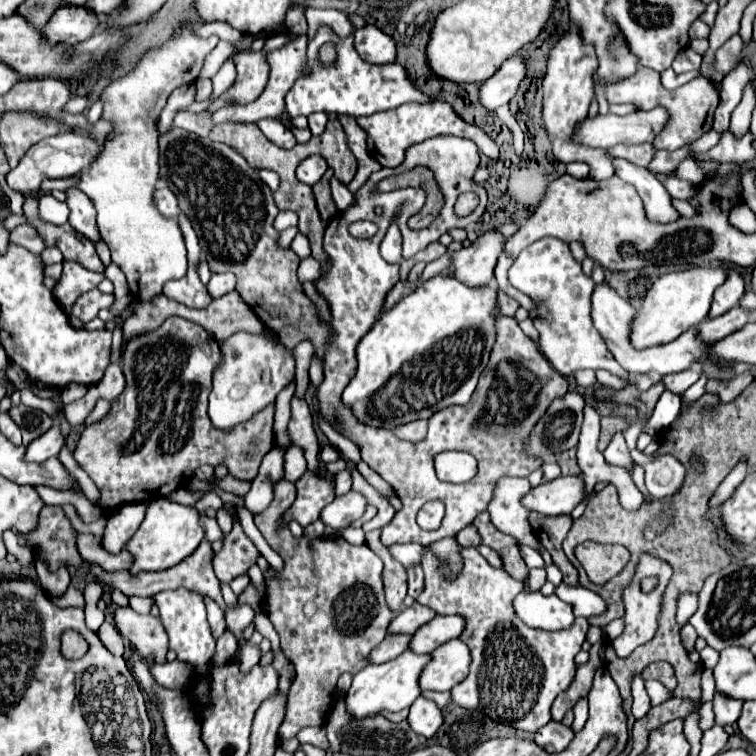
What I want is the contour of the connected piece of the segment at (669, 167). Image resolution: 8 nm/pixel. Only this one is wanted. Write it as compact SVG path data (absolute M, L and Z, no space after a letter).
M676 149L676 151L658 151L658 155L654 157L654 163L650 163L648 171L656 173L656 171L674 171L684 159L690 157L690 149Z

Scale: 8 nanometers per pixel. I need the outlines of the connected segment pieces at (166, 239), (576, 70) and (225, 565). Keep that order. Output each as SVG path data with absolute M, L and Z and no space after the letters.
M186 27L172 41L148 51L132 73L110 83L102 93L102 117L114 123L114 137L104 143L102 155L74 185L94 201L98 228L110 247L112 261L124 271L132 295L140 301L152 299L168 279L182 279L188 271L186 245L178 219L166 219L154 203L154 191L160 179L156 121L170 93L198 77L206 55L218 41L216 35L200 39L192 35L192 27Z
M578 31L566 33L560 43L550 51L548 57L548 71L542 81L542 91L544 91L544 127L552 135L552 151L554 157L562 163L572 163L572 161L584 161L590 165L590 179L592 181L604 181L614 175L614 157L606 153L606 149L592 149L584 147L580 143L574 143L572 137L576 133L576 127L588 117L588 107L594 99L594 81L592 73L596 67L596 55L590 45L584 45Z
M234 519L234 527L224 539L222 551L214 555L214 571L218 581L229 584L237 576L245 574L256 563L258 555L256 545L244 535L240 523Z

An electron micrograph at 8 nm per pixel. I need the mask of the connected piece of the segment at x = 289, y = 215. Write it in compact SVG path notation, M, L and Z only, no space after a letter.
M280 211L274 221L274 227L278 227L278 231L284 231L288 227L298 227L298 215L294 211Z

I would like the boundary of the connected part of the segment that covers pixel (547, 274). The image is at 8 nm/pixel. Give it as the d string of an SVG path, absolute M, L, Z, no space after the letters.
M554 237L532 243L520 253L508 275L510 283L518 291L534 297L534 301L538 303L538 307L530 311L530 319L540 333L538 345L542 353L558 373L574 377L574 373L584 369L606 369L623 378L628 377L614 355L610 355L604 339L600 337L600 331L592 323L592 293L596 285L582 273L580 263L572 259L566 243Z

